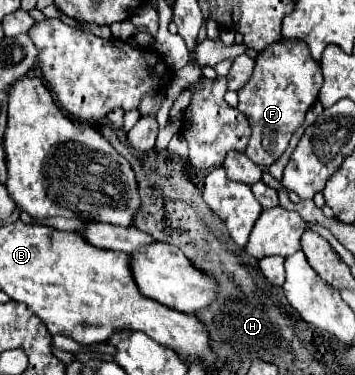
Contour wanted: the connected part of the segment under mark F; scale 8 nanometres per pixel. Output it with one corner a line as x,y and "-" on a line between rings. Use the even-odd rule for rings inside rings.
282,39
258,53
250,81
238,91
238,109
252,127
252,137
244,153
256,165
268,167
286,151
294,131
302,125
306,111
316,103
322,83
322,67
312,59
308,45
302,41

